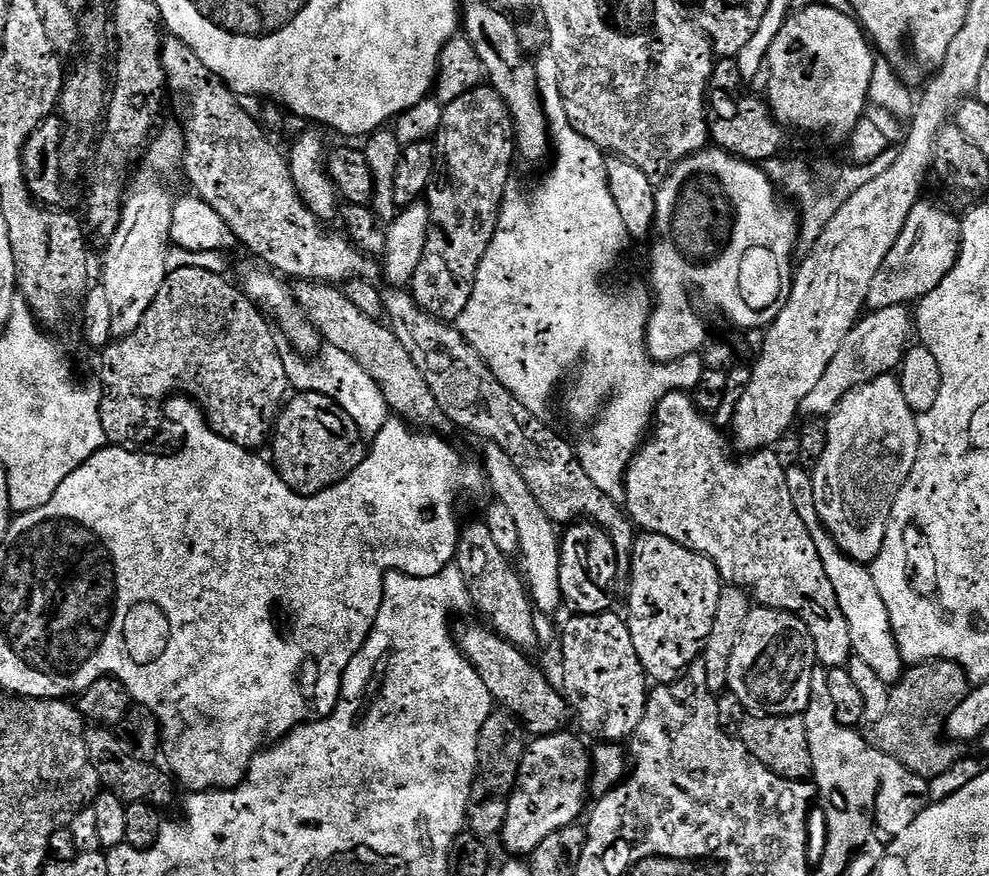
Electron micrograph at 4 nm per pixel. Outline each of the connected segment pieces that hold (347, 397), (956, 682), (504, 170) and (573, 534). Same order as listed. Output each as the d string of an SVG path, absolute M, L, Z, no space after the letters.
M284 344L280 347L280 353L287 380L295 391L320 393L338 402L350 418L354 418L354 422L360 427L365 437L376 436L378 430L382 430L384 423L390 419L390 409L385 401L384 392L374 382L369 372L363 370L361 364L344 350L328 344L316 357L310 359L295 350L293 345Z
M926 660L922 664L913 664L894 685L894 707L879 722L871 725L871 739L887 756L901 760L911 772L930 781L962 757L961 745L946 738L946 725L948 715L954 711L958 702L968 696L969 691L970 677L965 674L961 664L955 664L952 660Z
M490 86L475 88L462 94L462 98L454 98L454 102L443 105L443 109L441 126L434 137L436 165L426 193L430 214L426 250L422 250L422 262L418 262L418 270L414 270L410 291L420 306L436 319L456 322L462 310L466 310L466 302L470 302L482 254L486 254L496 233L500 208L510 191L508 179L512 176L512 163L518 160L518 149L516 124L498 90Z
M587 518L569 523L566 531L560 542L561 594L563 599L568 604L572 603L576 607L577 613L586 616L595 612L609 611L615 605L612 603L616 600L616 575L622 572L621 565L616 563L616 551L610 534L606 534L604 528Z

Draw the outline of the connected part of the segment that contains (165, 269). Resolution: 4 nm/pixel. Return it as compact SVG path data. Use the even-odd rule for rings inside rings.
M170 122L162 128L149 141L143 153L131 192L124 201L120 224L107 243L109 246L100 284L109 297L113 339L129 336L138 328L170 271L168 260L172 249L173 206L176 200L168 190L167 180L183 165L185 140L183 127L178 122Z

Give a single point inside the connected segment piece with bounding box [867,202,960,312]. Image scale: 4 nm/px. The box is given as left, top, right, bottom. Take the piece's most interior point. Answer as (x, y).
(929, 245)

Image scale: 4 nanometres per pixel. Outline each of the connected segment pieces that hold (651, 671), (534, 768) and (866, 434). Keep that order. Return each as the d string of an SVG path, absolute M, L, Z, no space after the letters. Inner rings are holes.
M641 531L630 553L632 581L628 584L628 629L634 642L634 650L645 672L657 685L675 684L693 664L701 659L704 644L710 638L714 626L714 614L718 611L718 598L722 581L716 564L701 552L682 546L661 532Z
M572 730L535 737L524 749L520 773L508 804L502 833L505 850L512 852L508 854L525 857L536 849L542 838L554 834L554 830L577 823L586 812L584 799L589 799L591 778L592 752Z
M885 374L851 388L832 411L828 421L828 441L822 458L815 461L812 481L819 523L827 528L832 541L852 560L868 566L882 550L890 514L904 480L910 478L920 449L920 421L895 375Z

